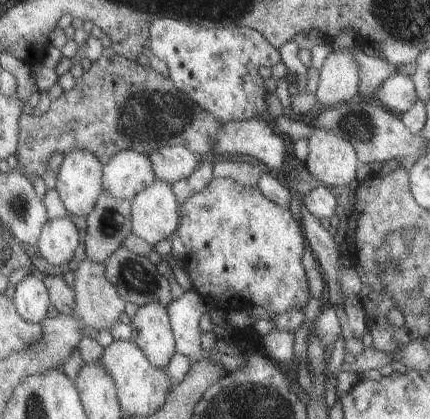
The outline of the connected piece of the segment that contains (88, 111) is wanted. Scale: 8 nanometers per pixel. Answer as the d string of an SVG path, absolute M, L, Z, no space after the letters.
M110 46L104 49L103 55L87 72L76 80L75 88L51 99L48 110L41 116L35 117L28 111L24 112L19 122L20 142L16 156L18 170L31 181L43 179L50 170L49 160L53 154L69 155L75 150L87 150L95 154L104 166L118 154L127 150L137 150L145 155L170 145L184 145L200 156L212 152L214 135L223 124L212 115L204 112L193 100L178 90L174 83L150 66L141 66L133 59L119 55Z

